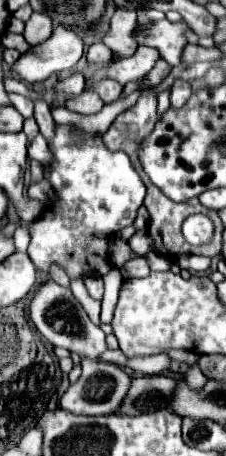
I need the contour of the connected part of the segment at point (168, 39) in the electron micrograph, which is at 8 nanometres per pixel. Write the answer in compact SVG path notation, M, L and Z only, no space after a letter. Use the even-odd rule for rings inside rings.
M165 18L155 22L154 25L138 27L134 35L138 37L139 45L156 48L160 56L174 67L182 62L182 52L187 45L185 32L188 29L190 28L184 20L172 23Z

